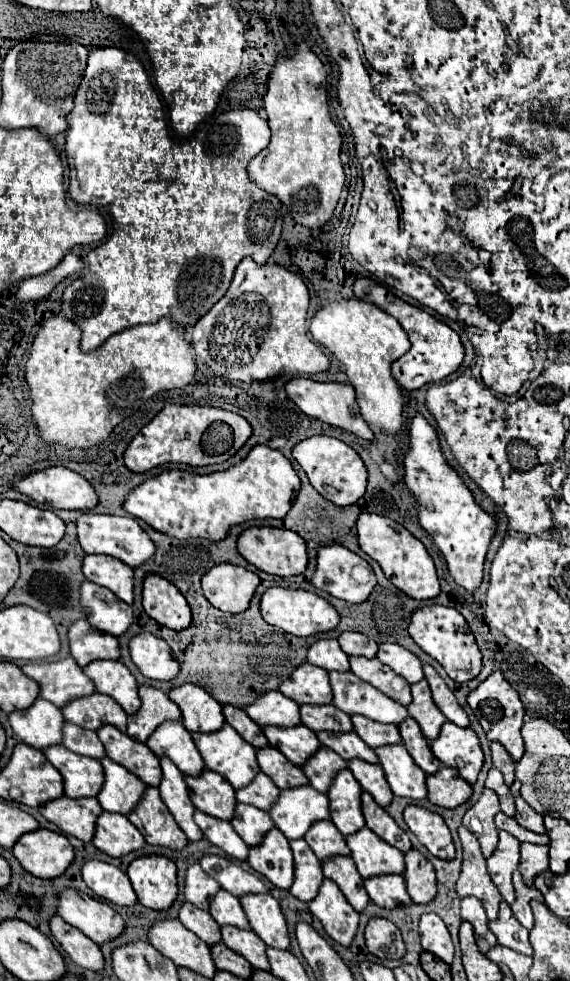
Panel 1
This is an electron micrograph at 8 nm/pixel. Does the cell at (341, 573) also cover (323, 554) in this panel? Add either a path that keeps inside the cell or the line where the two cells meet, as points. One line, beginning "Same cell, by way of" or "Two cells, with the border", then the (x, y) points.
Same cell, by way of (329, 567)

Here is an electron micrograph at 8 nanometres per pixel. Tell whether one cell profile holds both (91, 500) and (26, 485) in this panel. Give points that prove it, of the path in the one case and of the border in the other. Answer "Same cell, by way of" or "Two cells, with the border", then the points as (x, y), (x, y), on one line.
Same cell, by way of (43, 481)

